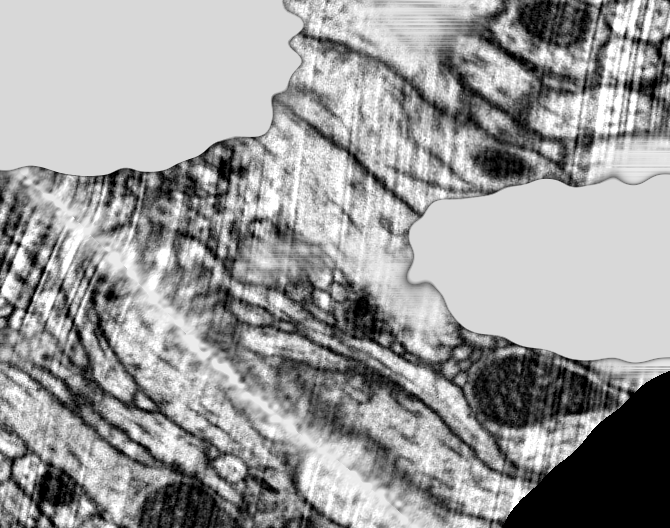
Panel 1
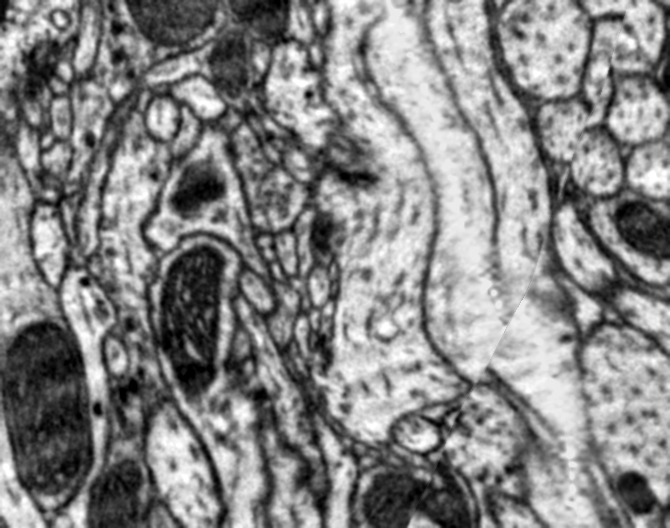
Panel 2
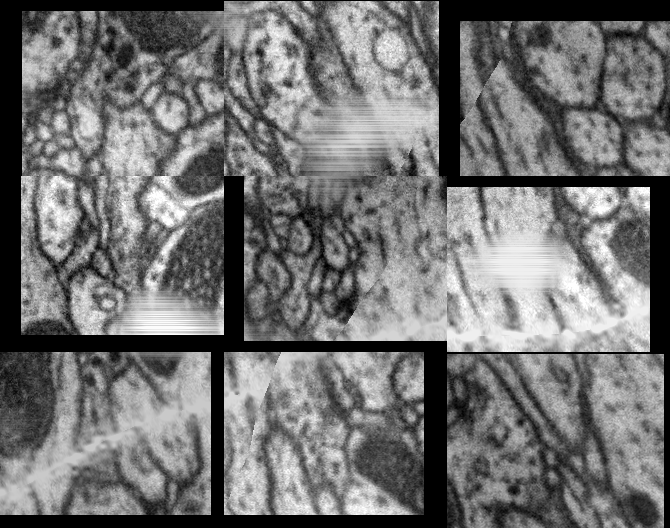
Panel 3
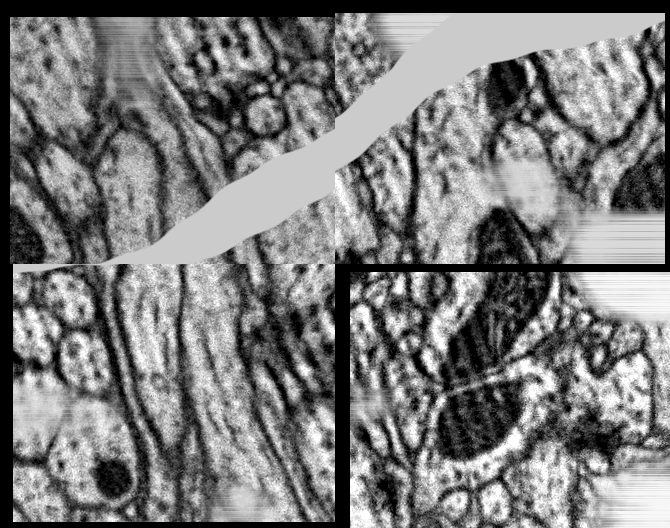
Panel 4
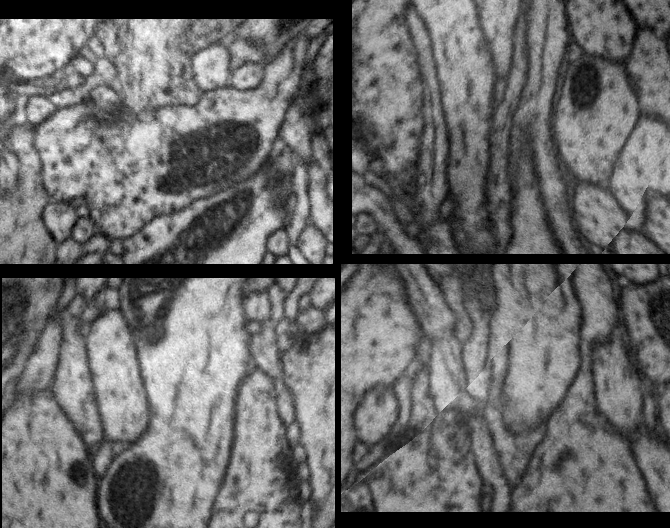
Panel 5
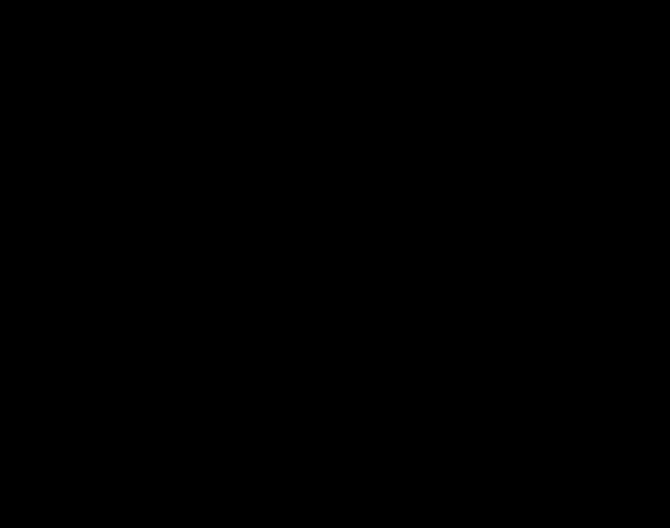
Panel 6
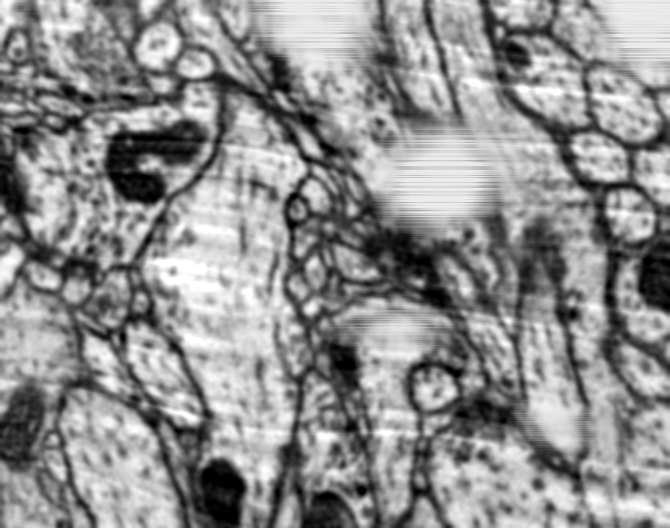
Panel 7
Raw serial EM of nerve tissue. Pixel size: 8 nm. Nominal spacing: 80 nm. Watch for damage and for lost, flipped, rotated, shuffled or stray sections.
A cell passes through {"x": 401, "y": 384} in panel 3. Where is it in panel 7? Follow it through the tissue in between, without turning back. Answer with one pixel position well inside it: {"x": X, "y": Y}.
{"x": 433, "y": 387}

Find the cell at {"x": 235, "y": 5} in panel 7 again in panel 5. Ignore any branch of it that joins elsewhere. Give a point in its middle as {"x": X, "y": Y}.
{"x": 127, "y": 165}

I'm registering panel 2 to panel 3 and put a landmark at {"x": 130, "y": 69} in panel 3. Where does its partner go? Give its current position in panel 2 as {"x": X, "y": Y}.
{"x": 132, "y": 56}

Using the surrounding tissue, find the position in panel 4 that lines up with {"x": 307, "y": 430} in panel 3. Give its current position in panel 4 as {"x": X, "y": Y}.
{"x": 360, "y": 71}

